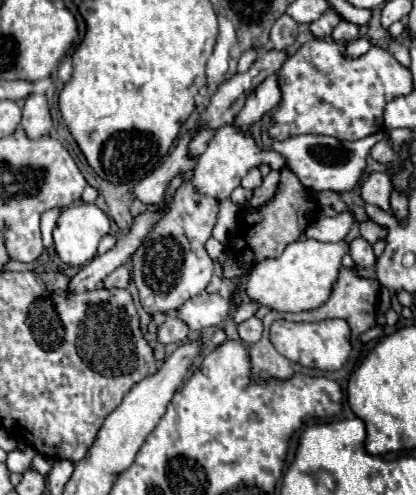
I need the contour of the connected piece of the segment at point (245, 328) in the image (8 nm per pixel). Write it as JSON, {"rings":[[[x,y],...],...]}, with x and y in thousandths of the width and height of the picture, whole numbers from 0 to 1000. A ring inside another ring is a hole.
{"rings":[[[601,640],[572,657],[572,673],[591,697],[611,697],[630,681],[630,648],[620,640]]]}

